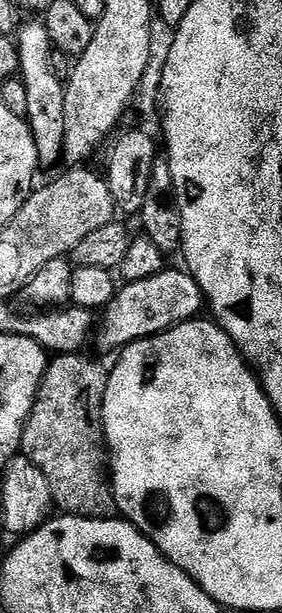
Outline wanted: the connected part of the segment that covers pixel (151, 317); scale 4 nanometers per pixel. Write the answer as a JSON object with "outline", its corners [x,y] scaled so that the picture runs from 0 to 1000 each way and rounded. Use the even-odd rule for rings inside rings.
{"outline":[[[582,439],[557,452],[514,452],[514,458],[436,462],[411,473],[401,491],[362,509],[330,546],[340,560],[365,573],[418,576],[461,560],[521,553],[535,546],[567,546],[631,527],[667,527],[723,506],[720,473],[699,465],[688,452],[660,440],[606,442]]]}

